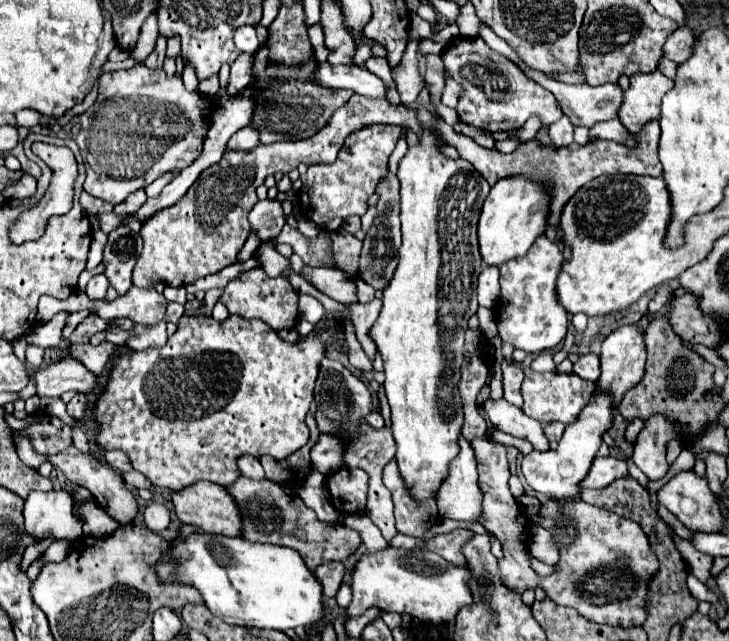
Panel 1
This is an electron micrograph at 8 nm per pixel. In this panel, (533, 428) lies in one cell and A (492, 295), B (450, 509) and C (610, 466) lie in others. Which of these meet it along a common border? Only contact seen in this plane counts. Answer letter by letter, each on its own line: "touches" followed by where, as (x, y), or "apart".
A: apart
B: apart
C: apart

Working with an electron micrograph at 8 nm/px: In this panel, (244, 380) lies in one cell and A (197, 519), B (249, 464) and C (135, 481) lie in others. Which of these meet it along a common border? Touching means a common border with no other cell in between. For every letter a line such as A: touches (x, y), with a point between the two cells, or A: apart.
A: touches (200, 480)
B: touches (239, 456)
C: touches (144, 476)

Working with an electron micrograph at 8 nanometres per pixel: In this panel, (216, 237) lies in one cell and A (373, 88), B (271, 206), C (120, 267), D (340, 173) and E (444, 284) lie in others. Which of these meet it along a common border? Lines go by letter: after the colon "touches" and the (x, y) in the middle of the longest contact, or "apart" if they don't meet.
A: touches (369, 96)
B: touches (248, 216)
C: touches (138, 259)
D: touches (359, 130)
E: touches (418, 120)

